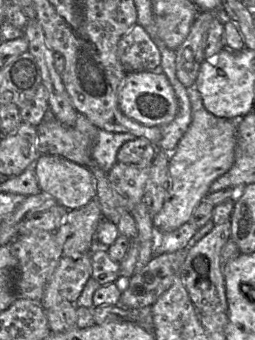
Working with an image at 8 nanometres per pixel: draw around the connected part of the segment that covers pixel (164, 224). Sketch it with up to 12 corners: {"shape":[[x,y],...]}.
{"shape":[[187,88],[191,123],[168,162],[157,235],[188,222],[234,162],[236,121]]}

